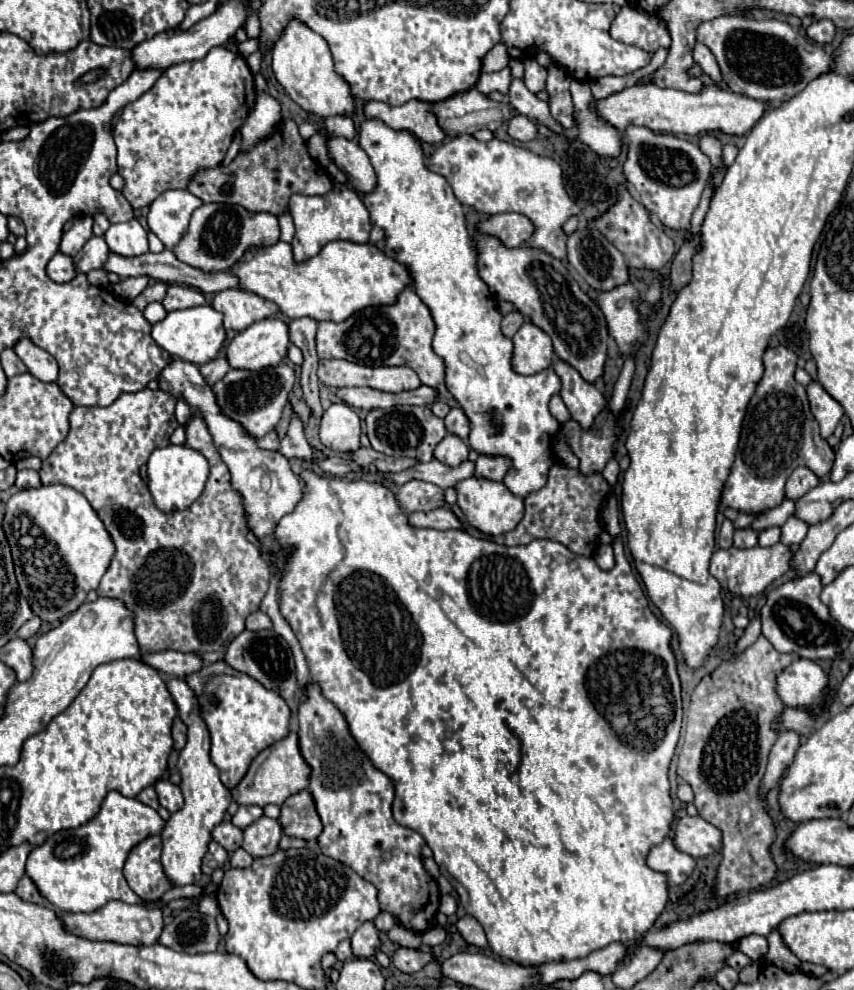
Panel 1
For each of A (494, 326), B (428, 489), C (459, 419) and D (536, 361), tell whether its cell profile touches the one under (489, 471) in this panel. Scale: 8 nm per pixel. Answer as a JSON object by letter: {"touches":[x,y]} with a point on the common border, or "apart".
{"A":{"touches":[504,456]},"B":"apart","C":"apart","D":"apart"}

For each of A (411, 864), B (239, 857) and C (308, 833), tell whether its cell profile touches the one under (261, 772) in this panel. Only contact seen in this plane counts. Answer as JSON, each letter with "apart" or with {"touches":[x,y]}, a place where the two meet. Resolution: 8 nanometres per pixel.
{"A":{"touches":[304,757]},"B":"apart","C":{"touches":[293,794]}}

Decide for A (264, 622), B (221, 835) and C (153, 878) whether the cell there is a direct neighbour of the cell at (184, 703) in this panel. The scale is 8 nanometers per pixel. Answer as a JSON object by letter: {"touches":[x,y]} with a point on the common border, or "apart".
{"A":"apart","B":{"touches":[216,826]},"C":{"touches":[161,864]}}

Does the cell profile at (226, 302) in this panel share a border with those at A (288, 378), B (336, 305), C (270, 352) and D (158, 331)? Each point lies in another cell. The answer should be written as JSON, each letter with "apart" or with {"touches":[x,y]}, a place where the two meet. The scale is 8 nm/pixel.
{"A":"apart","B":{"touches":[262,296]},"C":{"touches":[254,322]},"D":{"touches":[223,317]}}

